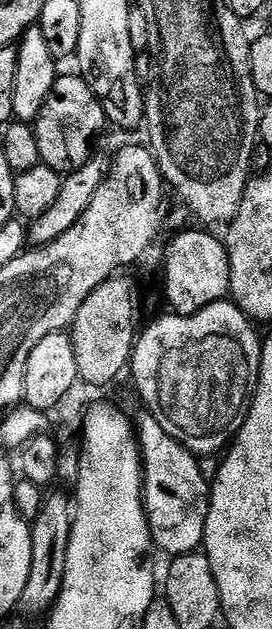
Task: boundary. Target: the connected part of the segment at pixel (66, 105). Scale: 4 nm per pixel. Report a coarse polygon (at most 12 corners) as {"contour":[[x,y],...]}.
{"contour":[[56,78],[33,123],[42,162],[88,164],[107,107],[83,78]]}

